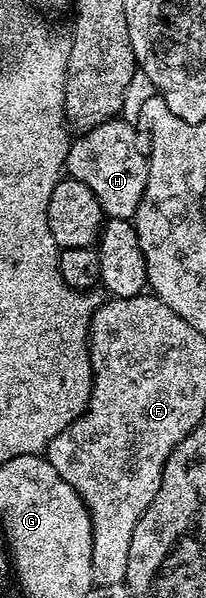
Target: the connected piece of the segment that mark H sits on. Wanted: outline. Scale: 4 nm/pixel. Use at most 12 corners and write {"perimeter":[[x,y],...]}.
{"perimeter":[[125,117],[74,138],[68,178],[132,220],[149,161]]}

